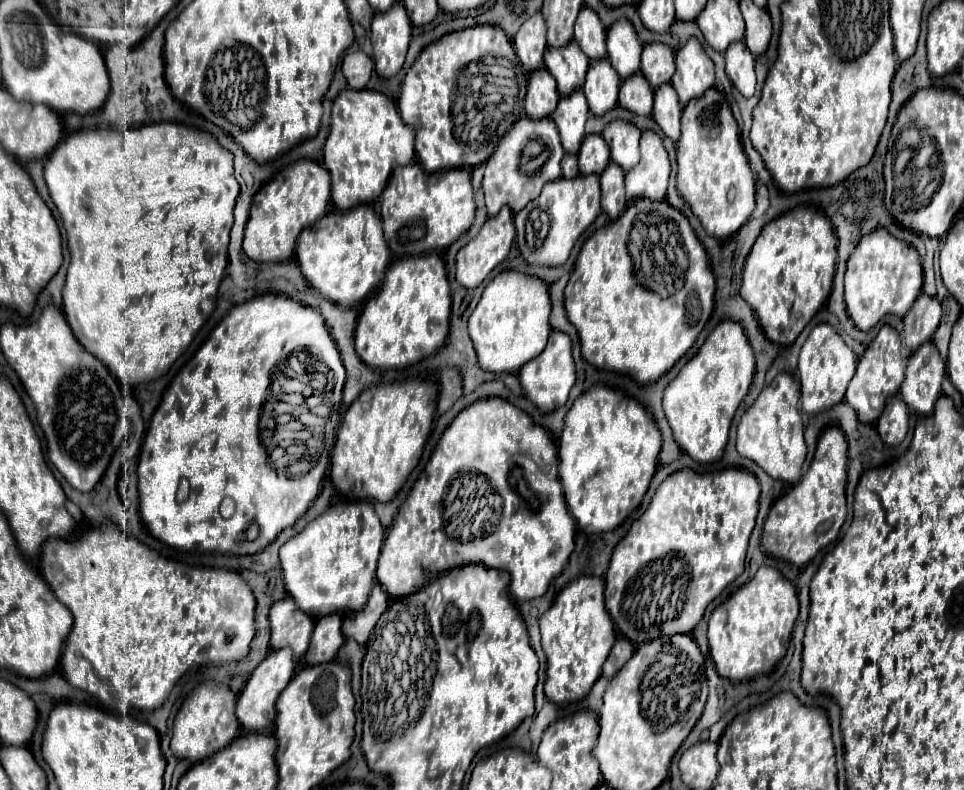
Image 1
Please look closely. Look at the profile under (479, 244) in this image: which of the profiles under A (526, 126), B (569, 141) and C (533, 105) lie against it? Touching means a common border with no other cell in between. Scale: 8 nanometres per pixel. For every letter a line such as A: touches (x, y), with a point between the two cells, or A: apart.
A: touches (500, 210)
B: apart
C: apart

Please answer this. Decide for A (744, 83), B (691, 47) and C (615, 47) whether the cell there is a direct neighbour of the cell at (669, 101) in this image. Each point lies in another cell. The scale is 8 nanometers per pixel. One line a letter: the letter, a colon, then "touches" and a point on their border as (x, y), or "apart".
A: apart
B: touches (676, 93)
C: apart

